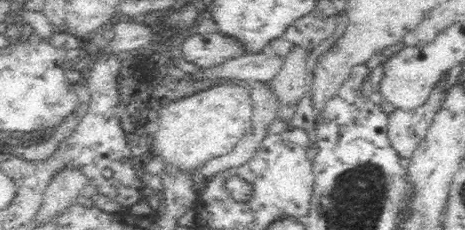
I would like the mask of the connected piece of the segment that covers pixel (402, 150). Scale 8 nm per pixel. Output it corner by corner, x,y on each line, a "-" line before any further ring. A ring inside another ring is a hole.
442,74
440,82
431,91
428,101
423,106
410,111
389,109
388,138
398,157
410,159
432,125
436,111
442,107
445,100
443,85
447,74

